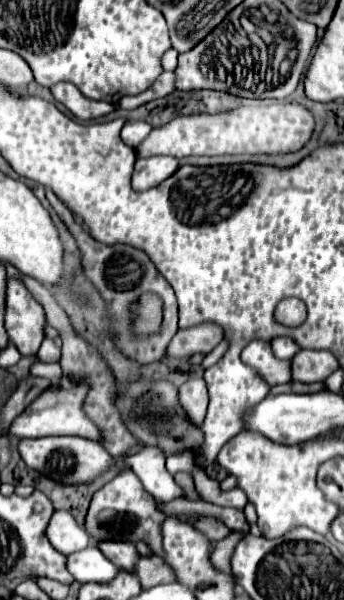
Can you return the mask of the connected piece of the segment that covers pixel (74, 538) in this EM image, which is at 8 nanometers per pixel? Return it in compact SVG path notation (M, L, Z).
M54 511L46 535L54 549L64 555L72 555L90 545L90 537L68 511Z

